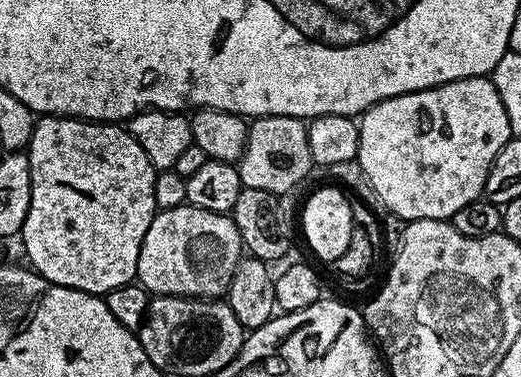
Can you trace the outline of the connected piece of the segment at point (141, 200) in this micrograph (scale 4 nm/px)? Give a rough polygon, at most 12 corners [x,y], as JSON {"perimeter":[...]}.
{"perimeter":[[42,116],[20,241],[99,296],[138,276],[156,171],[129,129]]}

